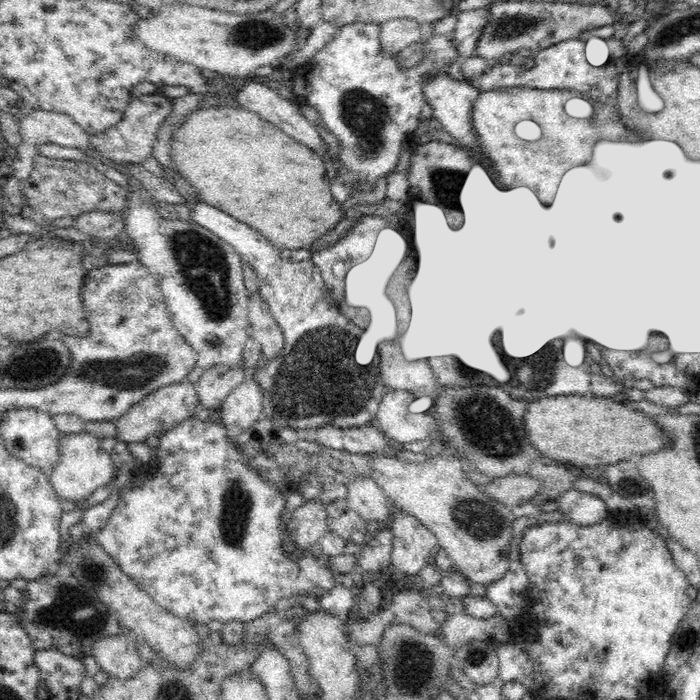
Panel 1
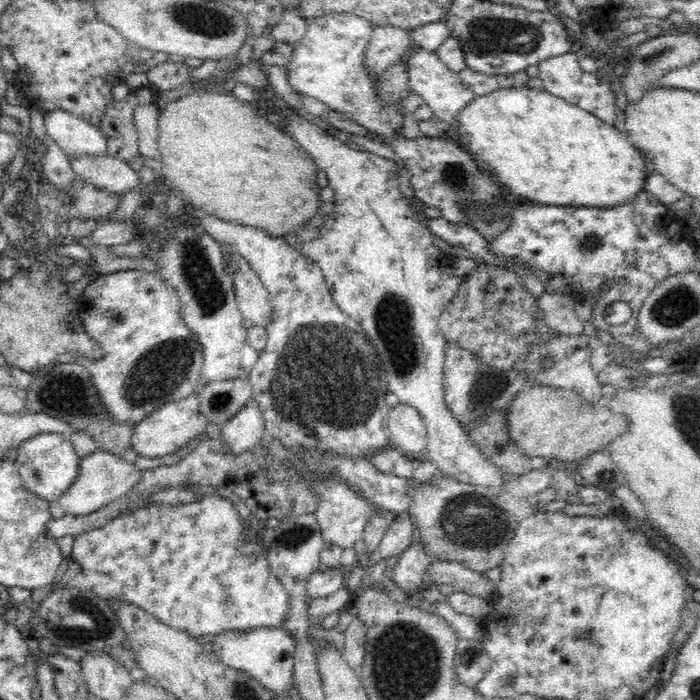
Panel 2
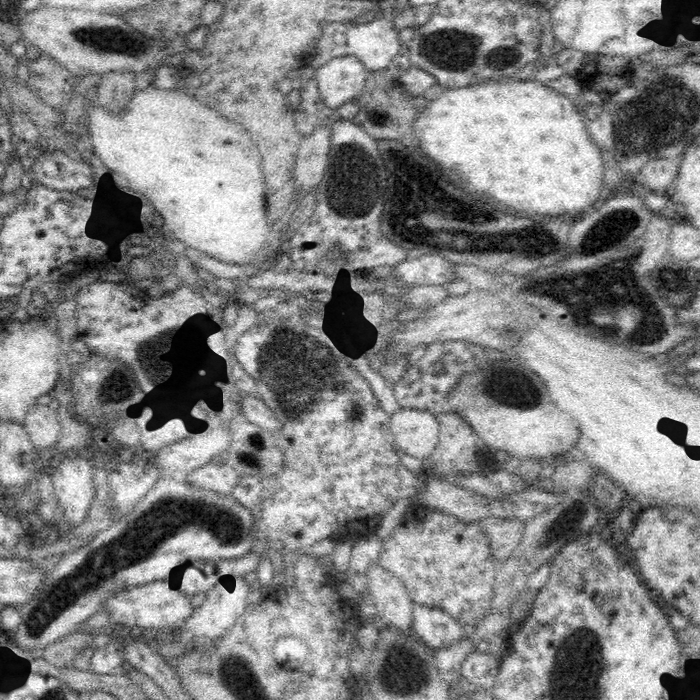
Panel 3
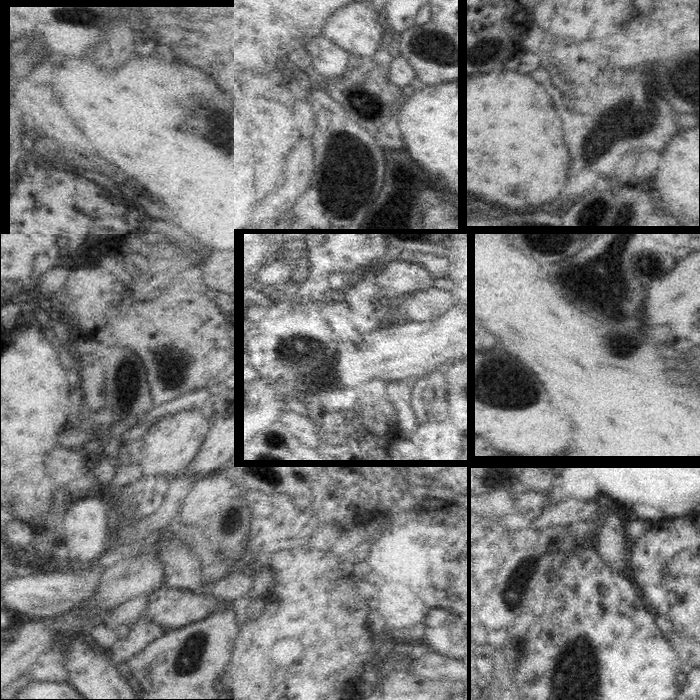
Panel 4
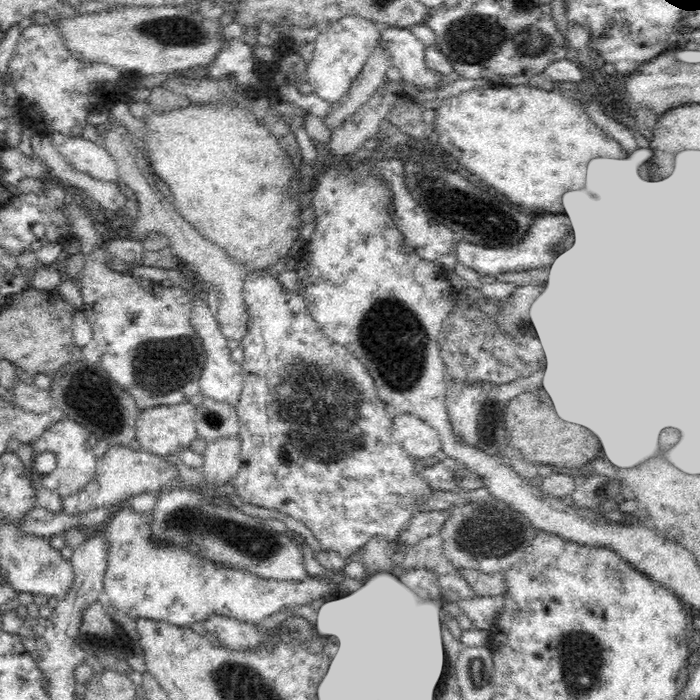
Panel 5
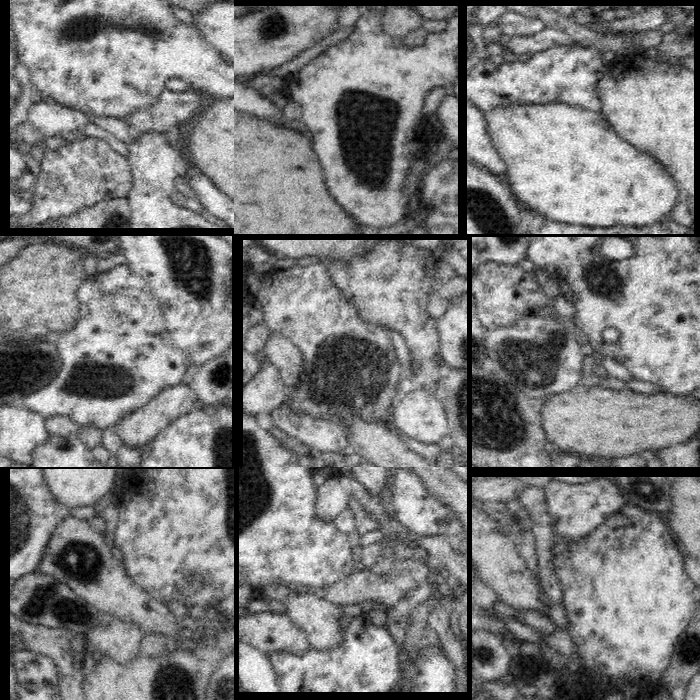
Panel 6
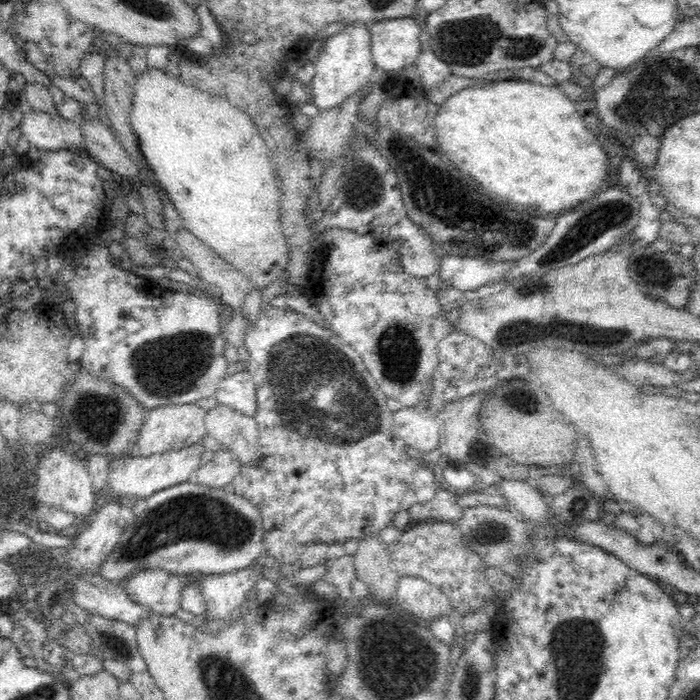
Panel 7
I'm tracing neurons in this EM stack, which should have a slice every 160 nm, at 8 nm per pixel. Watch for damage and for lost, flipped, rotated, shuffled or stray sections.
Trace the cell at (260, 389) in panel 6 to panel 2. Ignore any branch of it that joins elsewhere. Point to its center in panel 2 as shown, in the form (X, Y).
(246, 431)

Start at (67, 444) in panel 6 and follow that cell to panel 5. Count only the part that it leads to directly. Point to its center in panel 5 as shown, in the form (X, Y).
(122, 473)

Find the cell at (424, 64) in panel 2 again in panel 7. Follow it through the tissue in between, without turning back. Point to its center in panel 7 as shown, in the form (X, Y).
(395, 42)

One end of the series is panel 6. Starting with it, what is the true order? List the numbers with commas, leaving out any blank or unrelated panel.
6, 1, 2, 5, 7, 3, 4

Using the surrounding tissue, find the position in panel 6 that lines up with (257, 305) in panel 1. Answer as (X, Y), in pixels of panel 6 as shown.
(257, 316)

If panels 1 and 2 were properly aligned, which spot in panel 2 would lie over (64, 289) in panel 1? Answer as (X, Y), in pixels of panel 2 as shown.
(65, 305)

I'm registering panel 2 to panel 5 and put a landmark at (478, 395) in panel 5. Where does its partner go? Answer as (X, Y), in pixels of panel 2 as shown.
(470, 393)

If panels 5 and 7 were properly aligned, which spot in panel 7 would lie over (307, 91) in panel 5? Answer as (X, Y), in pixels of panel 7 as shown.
(306, 96)

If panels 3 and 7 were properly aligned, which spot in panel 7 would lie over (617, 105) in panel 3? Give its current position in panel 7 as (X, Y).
(610, 102)

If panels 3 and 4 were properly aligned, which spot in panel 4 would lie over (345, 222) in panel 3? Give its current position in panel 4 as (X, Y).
(339, 215)

